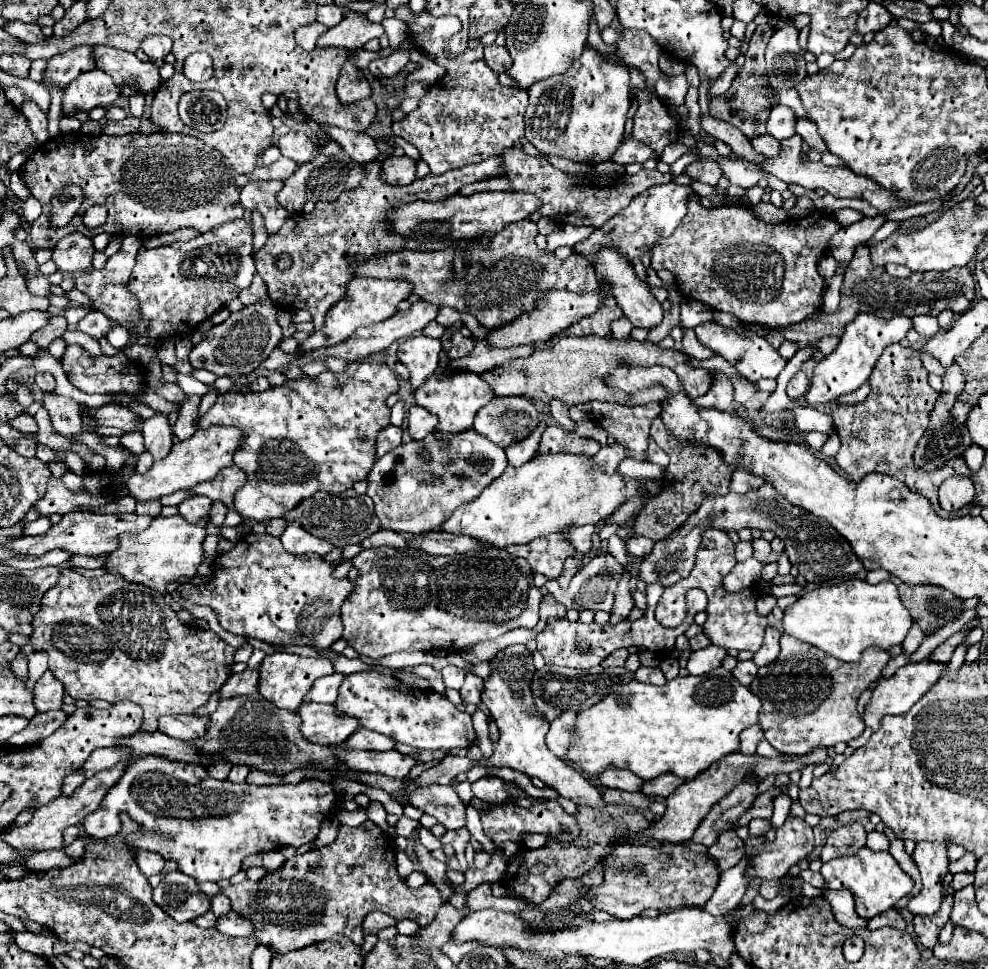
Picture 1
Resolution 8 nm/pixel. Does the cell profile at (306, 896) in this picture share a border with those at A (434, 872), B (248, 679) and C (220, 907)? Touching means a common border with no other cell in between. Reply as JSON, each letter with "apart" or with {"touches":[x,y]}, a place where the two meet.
{"A":{"touches":[438,891]},"B":"apart","C":{"touches":[229,900]}}

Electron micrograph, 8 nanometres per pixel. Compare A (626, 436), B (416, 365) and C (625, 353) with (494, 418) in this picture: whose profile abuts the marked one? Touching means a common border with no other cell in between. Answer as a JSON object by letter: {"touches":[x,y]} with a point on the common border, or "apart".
{"A":"apart","B":"apart","C":{"touches":[516,395]}}

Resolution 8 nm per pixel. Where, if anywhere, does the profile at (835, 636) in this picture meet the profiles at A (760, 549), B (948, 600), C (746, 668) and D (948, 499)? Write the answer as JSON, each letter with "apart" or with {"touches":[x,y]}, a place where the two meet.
{"A":"apart","B":{"touches":[897,591]},"C":"apart","D":"apart"}

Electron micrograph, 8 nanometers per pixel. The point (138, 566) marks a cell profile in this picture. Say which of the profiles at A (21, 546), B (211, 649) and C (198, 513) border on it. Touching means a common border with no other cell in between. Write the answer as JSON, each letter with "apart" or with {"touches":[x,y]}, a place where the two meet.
{"A":{"touches":[128,532]},"B":{"touches":[137,584]},"C":{"touches":[189,521]}}

